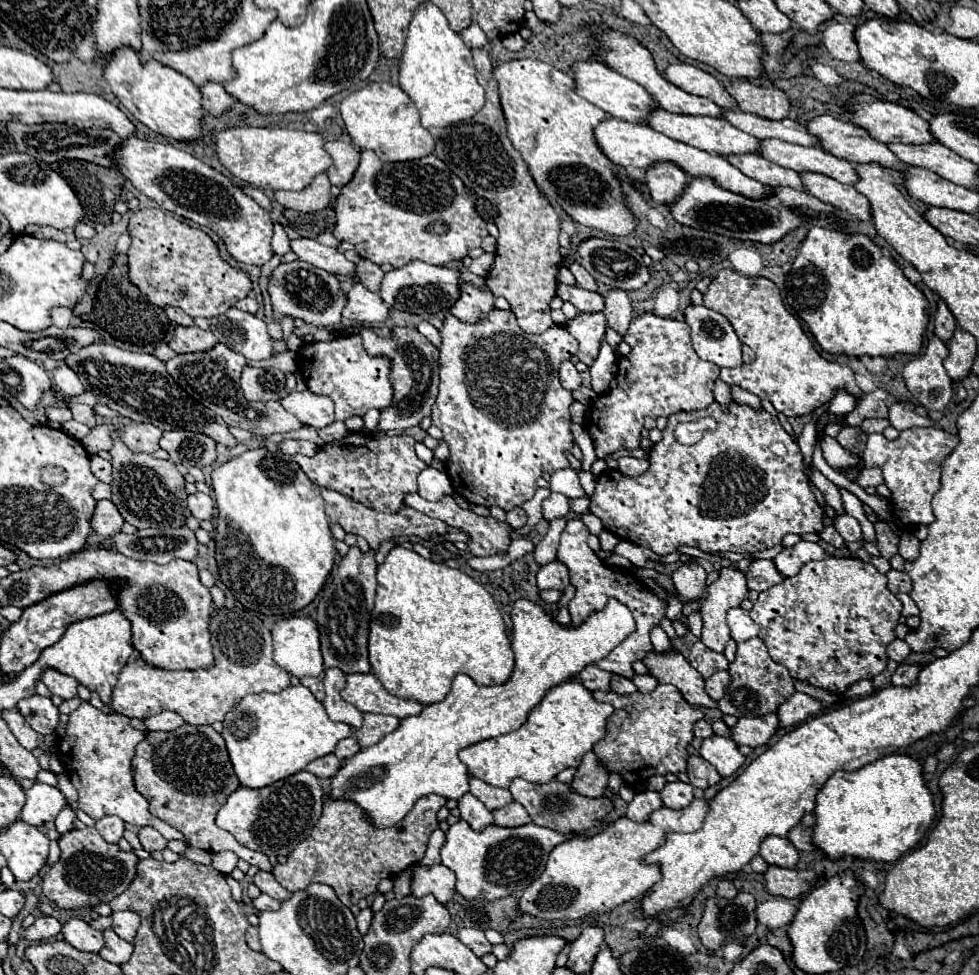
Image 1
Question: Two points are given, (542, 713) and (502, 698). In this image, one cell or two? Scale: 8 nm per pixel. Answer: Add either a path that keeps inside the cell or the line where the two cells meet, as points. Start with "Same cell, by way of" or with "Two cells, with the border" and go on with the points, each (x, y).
Two cells, with the border (472, 744), (500, 736), (501, 734), (514, 732), (528, 720), (529, 712), (541, 702), (543, 696), (553, 686), (570, 681)

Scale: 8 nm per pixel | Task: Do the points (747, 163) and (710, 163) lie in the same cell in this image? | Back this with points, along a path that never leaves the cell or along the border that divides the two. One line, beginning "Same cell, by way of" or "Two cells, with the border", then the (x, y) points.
Two cells, with the border (727, 157), (727, 160), (741, 170), (743, 174), (753, 178), (753, 180), (757, 180), (757, 182), (761, 182), (761, 184), (772, 187)

